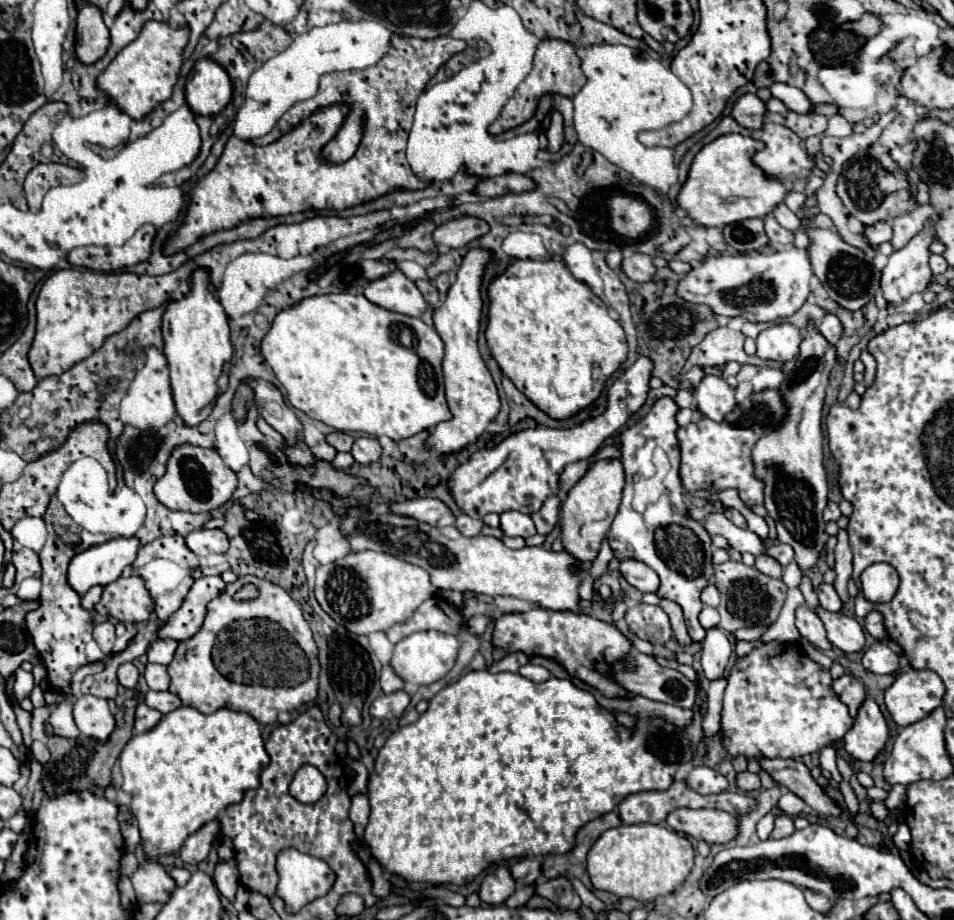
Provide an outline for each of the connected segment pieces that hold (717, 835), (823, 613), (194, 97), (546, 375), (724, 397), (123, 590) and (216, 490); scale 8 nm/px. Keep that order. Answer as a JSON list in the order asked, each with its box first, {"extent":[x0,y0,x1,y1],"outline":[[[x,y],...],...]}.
[{"extent":[666,808,736,844],"outline":[[[678,808],[668,814],[666,824],[676,832],[706,840],[708,844],[724,844],[736,836],[736,816],[710,808]]]},{"extent":[816,608,866,652],"outline":[[[816,608],[816,614],[824,622],[832,646],[842,652],[860,652],[866,646],[866,636],[858,620],[848,618],[842,612],[828,612],[824,608]]]},{"extent":[186,58,232,116],"outline":[[[200,58],[186,82],[186,102],[196,114],[212,116],[232,100],[232,82],[228,72],[212,58]]]},{"extent":[486,260,628,420],"outline":[[[512,260],[508,264],[508,268],[492,278],[492,282],[488,284],[488,298],[490,298],[490,306],[488,306],[488,328],[486,328],[486,342],[488,342],[488,348],[492,352],[492,356],[496,358],[498,366],[502,368],[502,372],[514,382],[514,386],[522,392],[526,392],[526,396],[530,400],[534,400],[534,404],[538,404],[538,408],[542,408],[548,416],[554,416],[556,420],[562,420],[562,418],[570,418],[574,416],[578,410],[590,406],[602,392],[606,380],[620,368],[620,364],[626,360],[626,354],[628,354],[628,344],[626,344],[626,336],[624,336],[624,330],[620,326],[618,320],[614,320],[610,316],[610,310],[608,306],[604,304],[602,298],[598,298],[590,286],[586,282],[580,282],[576,280],[570,270],[566,268],[566,264],[562,260]]]},{"extent":[694,376,736,422],"outline":[[[704,376],[694,390],[694,400],[698,410],[714,422],[722,422],[724,416],[730,414],[736,406],[734,390],[724,378],[718,376]]]},{"extent":[94,576,154,622],"outline":[[[140,576],[118,578],[104,588],[102,600],[94,606],[102,616],[118,622],[144,622],[154,610],[154,602]]]},{"extent":[154,444,238,512],"outline":[[[180,444],[172,450],[168,464],[166,464],[166,474],[156,482],[154,494],[164,506],[172,510],[210,512],[222,506],[226,500],[230,500],[232,492],[236,490],[236,484],[238,480],[236,480],[234,470],[224,466],[216,448]]]}]

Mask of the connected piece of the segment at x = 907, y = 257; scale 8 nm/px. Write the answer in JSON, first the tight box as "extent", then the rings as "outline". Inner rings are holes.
{"extent":[880,216,938,302],"outline":[[[938,216],[930,218],[926,222],[926,226],[900,250],[896,250],[890,258],[888,258],[888,264],[884,266],[882,270],[882,280],[880,280],[880,286],[882,286],[882,292],[884,292],[884,298],[888,302],[898,302],[902,298],[908,298],[912,296],[914,292],[922,292],[928,288],[930,280],[932,280],[932,270],[928,266],[928,258],[930,258],[930,244],[934,242],[934,222],[936,222]]]}

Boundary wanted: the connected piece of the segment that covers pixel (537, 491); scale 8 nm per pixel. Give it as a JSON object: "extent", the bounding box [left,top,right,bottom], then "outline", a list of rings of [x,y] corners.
{"extent":[450,356,654,518],"outline":[[[640,356],[608,390],[608,406],[602,416],[594,418],[588,424],[578,424],[574,428],[548,428],[538,426],[534,430],[522,430],[510,434],[500,446],[492,450],[480,450],[472,458],[458,466],[450,478],[450,492],[456,498],[456,504],[472,518],[484,518],[490,512],[538,512],[544,500],[552,494],[558,494],[558,476],[566,464],[590,458],[604,440],[612,438],[646,402],[648,380],[652,376],[654,362],[646,356]]]}

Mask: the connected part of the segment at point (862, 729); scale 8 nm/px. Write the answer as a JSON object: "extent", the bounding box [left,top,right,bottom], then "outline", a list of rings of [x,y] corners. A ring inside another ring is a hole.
{"extent":[844,696,888,762],"outline":[[[868,696],[854,720],[854,726],[844,736],[844,748],[848,754],[862,762],[874,760],[888,740],[888,726],[878,704]]]}

